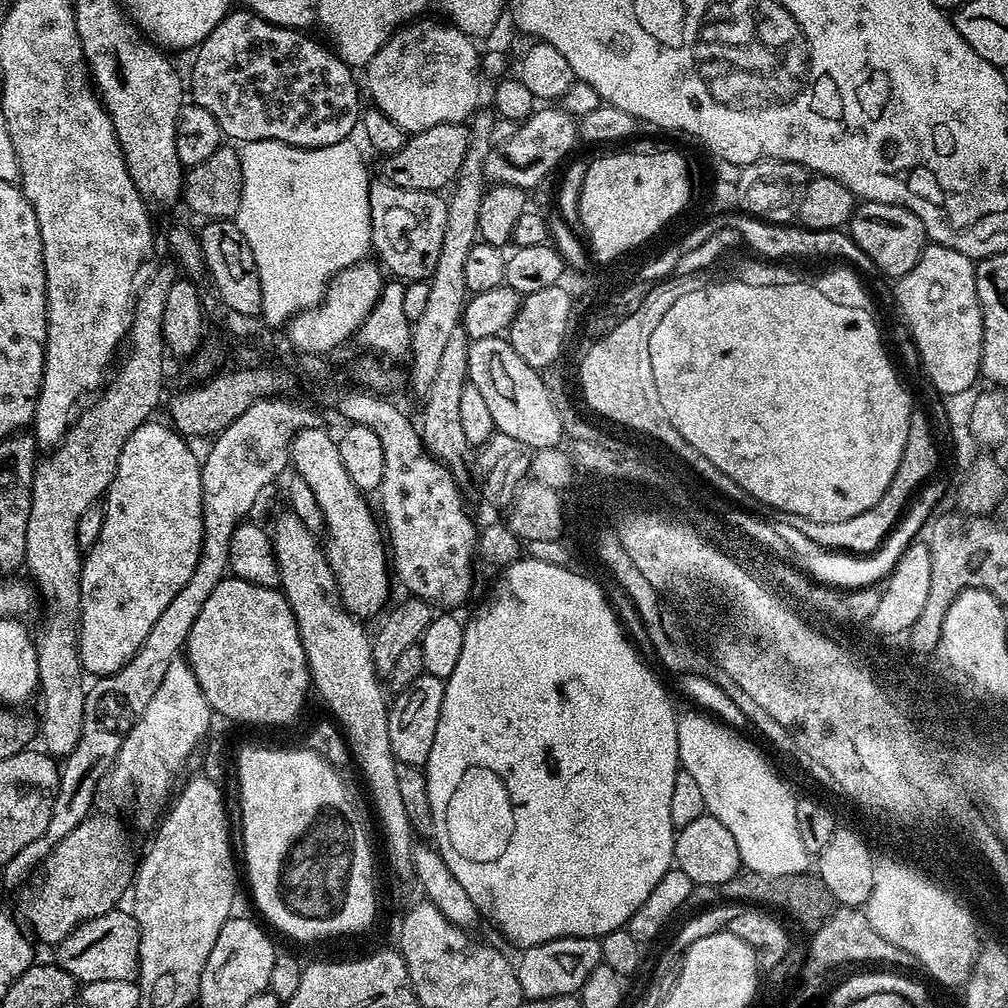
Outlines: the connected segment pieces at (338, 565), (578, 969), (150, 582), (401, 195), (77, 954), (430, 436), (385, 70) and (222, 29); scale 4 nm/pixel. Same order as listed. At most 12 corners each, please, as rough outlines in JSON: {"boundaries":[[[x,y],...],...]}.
{"boundaries":[[[307,428],[290,464],[314,490],[341,603],[379,617],[390,552],[337,437]],[[567,936],[523,949],[529,1000],[576,996],[602,962],[600,940]],[[138,426],[80,566],[78,647],[109,676],[190,582],[201,461]],[[368,185],[372,247],[400,282],[428,280],[447,199]],[[131,911],[82,921],[55,963],[81,985],[135,981],[140,928]],[[468,336],[446,341],[423,397],[427,451],[460,482],[470,452],[460,420]],[[417,18],[366,65],[409,134],[481,107],[473,37]],[[229,11],[193,103],[240,144],[321,148],[362,114],[353,69],[299,29]]]}

